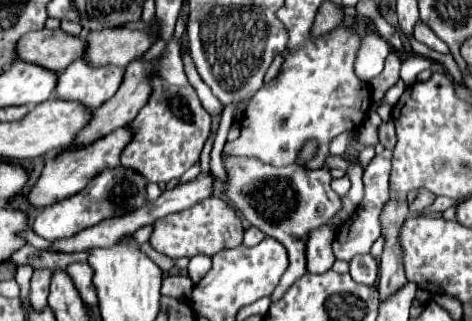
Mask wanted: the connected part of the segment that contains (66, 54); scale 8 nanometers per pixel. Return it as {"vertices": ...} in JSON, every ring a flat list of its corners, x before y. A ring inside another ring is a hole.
{"vertices":[[38,29,26,33,18,41,18,57,28,63,38,63,46,69,62,73,70,63,82,57,86,39,58,29]]}

